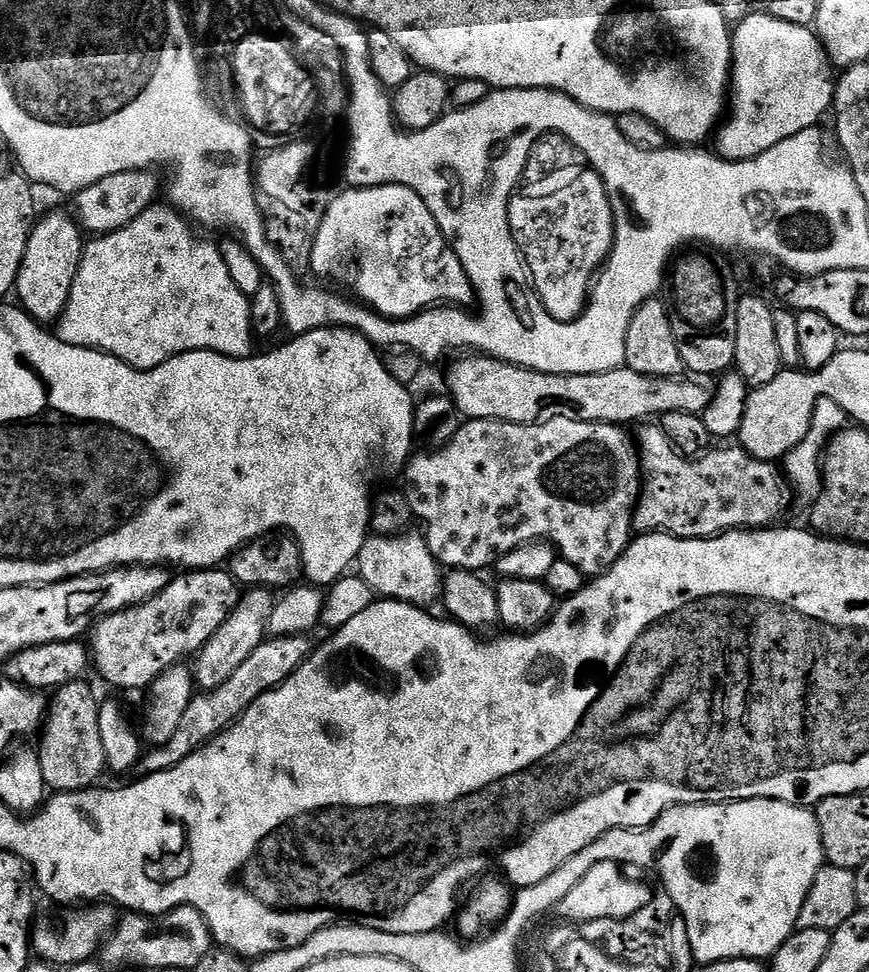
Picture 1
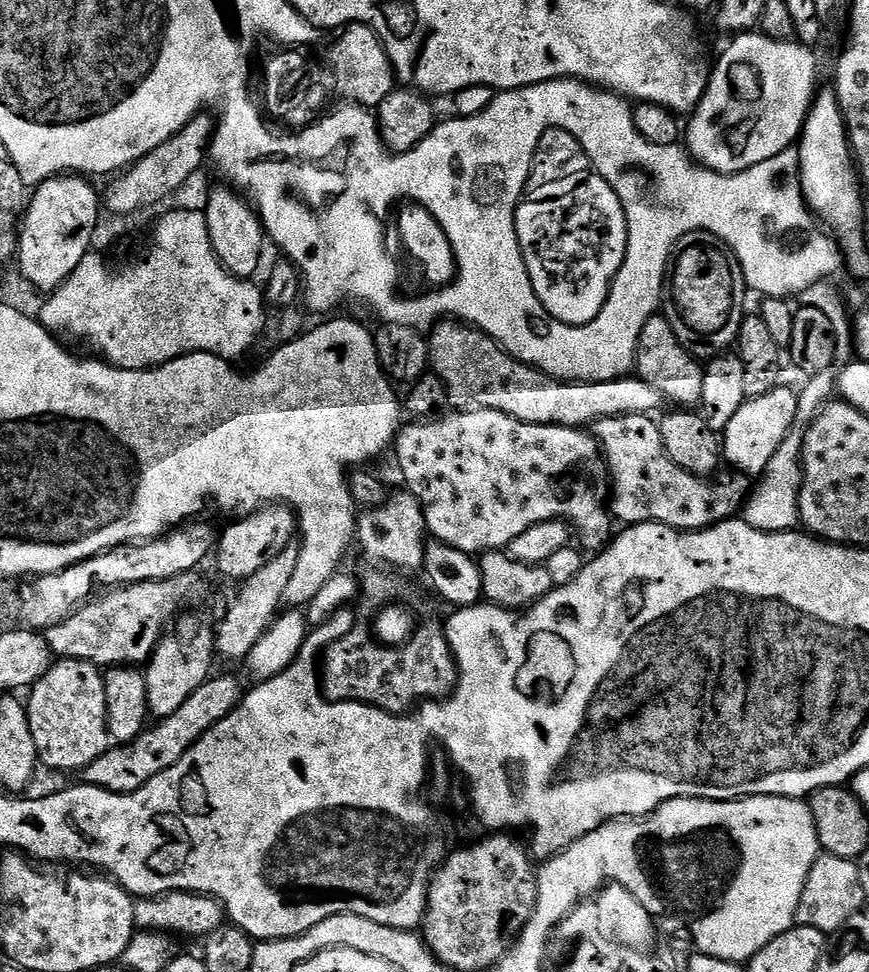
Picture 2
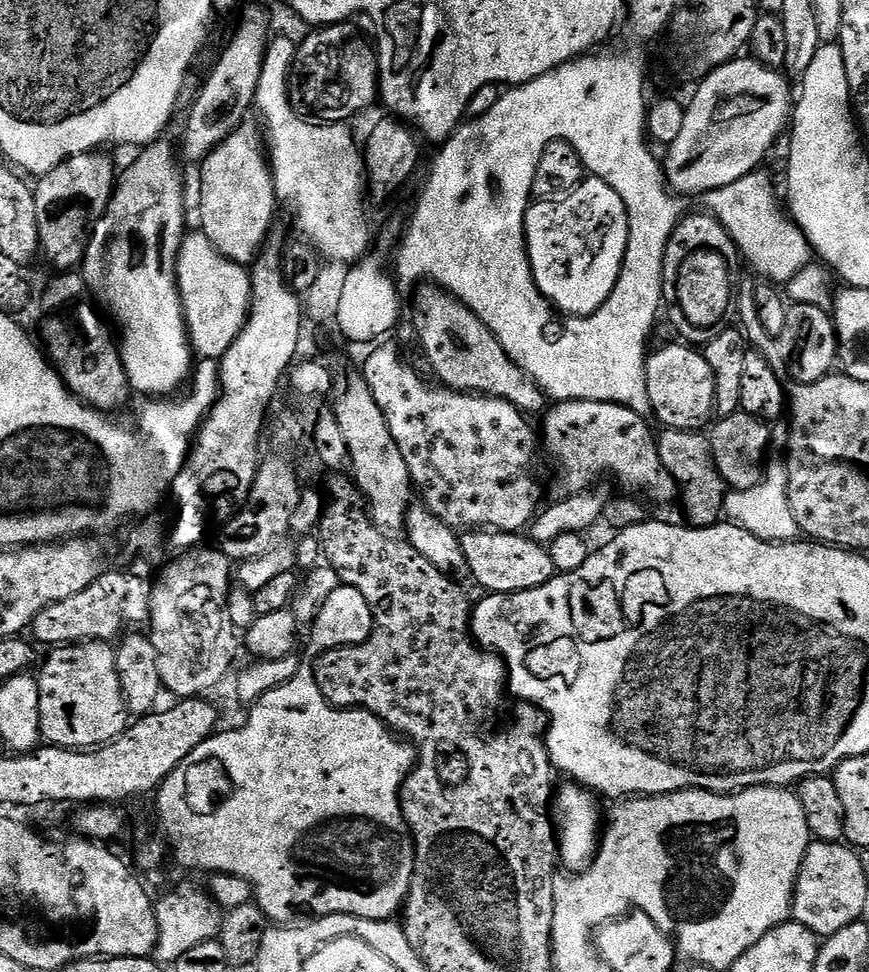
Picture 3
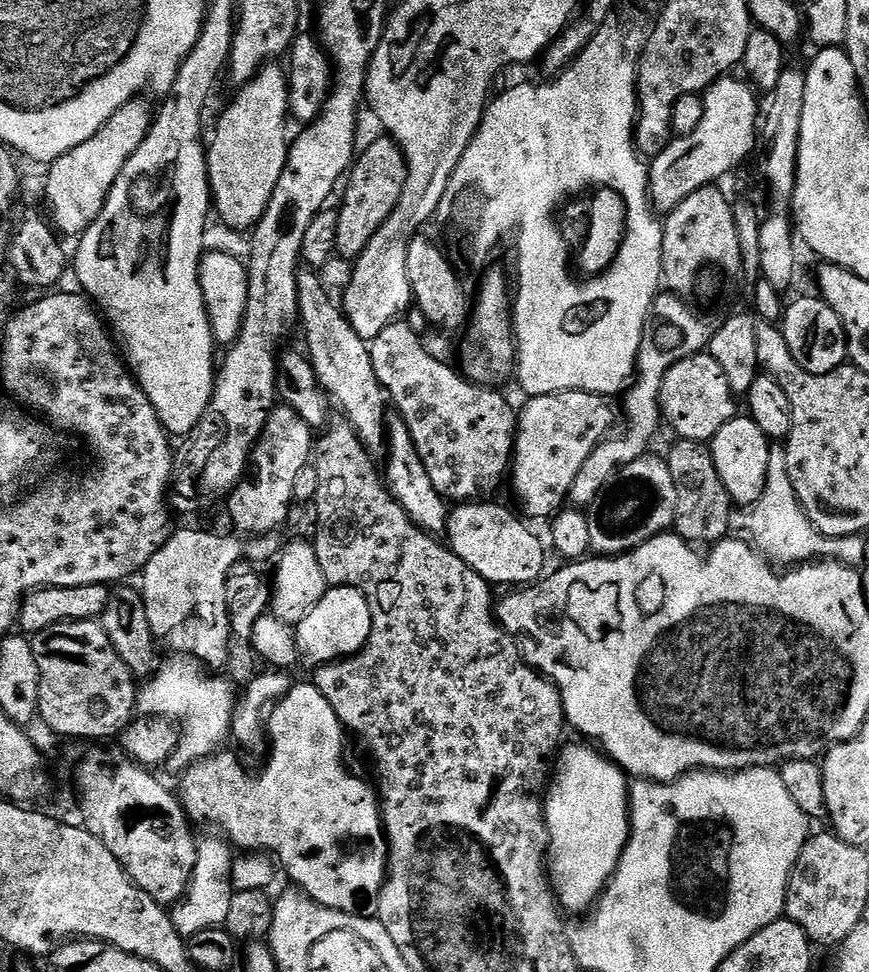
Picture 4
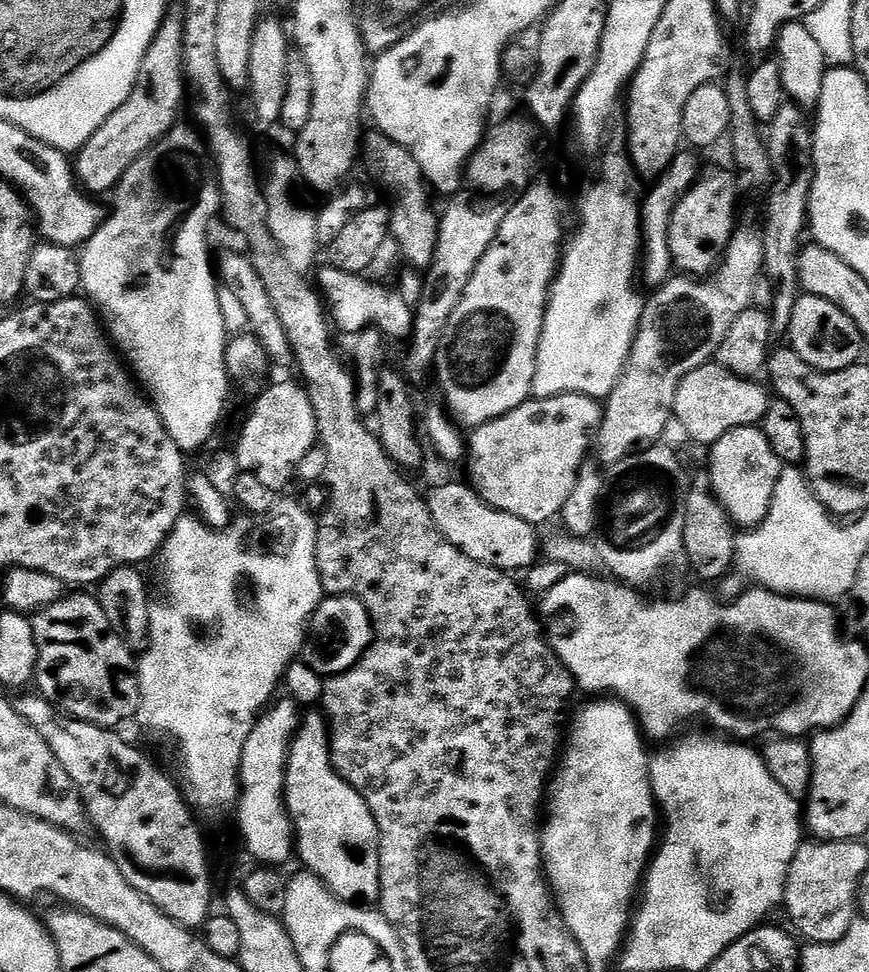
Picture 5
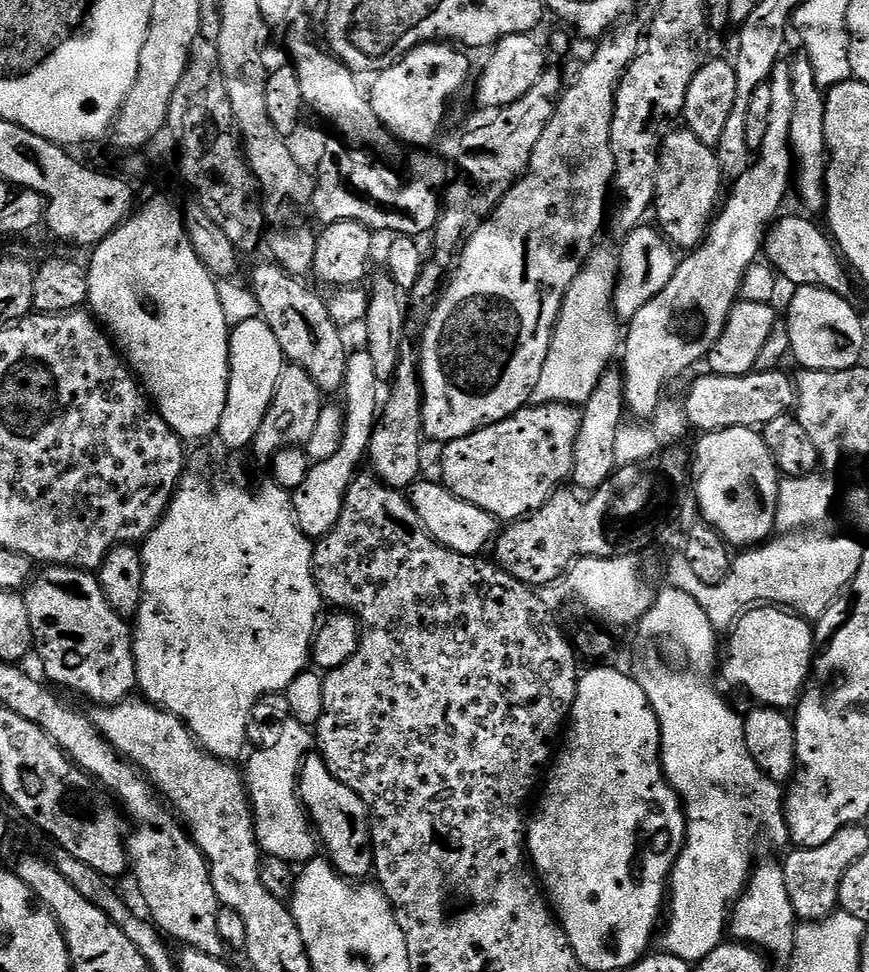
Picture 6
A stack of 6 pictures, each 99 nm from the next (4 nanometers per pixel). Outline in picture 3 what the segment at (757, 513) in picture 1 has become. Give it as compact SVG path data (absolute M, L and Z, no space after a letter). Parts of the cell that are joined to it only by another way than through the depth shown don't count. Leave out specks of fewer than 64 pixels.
M561 400L553 403L543 413L542 419L543 451L545 448L560 467L560 477L552 484L556 500L585 492L607 472L616 476L617 482L628 491L625 493L645 492L656 504L668 504L677 499L676 479L658 458L657 433L652 432L649 421L633 408L593 400Z

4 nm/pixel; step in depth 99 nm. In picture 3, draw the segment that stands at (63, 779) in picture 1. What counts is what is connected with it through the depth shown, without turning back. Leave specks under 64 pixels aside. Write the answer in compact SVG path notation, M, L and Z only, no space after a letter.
M85 640L83 644L65 644L51 649L38 671L40 682L40 735L51 747L87 750L108 744L123 734L130 723L124 706L122 686L116 669L116 648L111 643Z

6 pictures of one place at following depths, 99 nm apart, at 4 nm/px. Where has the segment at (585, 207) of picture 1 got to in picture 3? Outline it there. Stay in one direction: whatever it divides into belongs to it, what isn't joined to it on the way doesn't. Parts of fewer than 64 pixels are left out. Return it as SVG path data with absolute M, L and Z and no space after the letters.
M590 176L562 201L535 201L524 216L525 248L536 288L561 313L589 316L604 304L617 284L629 245L629 216L618 192L605 180Z

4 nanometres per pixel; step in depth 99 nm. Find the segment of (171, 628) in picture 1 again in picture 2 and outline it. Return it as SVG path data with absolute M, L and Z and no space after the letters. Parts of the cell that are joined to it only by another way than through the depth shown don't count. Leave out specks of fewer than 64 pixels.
M187 572L173 580L138 582L105 591L83 604L70 618L58 622L58 626L47 629L48 645L55 657L90 660L104 670L147 665L165 635L164 627L181 615L180 608L199 598L204 584L198 577L196 572Z

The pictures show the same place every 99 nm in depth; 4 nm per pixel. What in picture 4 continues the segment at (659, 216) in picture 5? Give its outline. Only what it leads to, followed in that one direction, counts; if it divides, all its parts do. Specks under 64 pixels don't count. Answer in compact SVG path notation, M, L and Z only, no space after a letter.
M721 78L703 93L702 122L698 122L692 132L677 135L651 161L648 186L650 203L657 213L673 212L694 194L694 190L720 182L727 172L734 171L751 154L752 147L757 147L761 101L751 83L732 79Z

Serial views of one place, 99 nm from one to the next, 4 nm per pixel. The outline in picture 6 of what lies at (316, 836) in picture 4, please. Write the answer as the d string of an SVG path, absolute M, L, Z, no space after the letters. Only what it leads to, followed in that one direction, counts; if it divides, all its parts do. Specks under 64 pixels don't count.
M310 754L300 768L300 800L304 803L311 820L313 829L324 844L328 847L327 859L332 861L333 868L341 876L348 877L353 882L360 882L364 876L373 871L372 859L372 826L369 820L368 807L330 770L324 765L324 758L319 754Z

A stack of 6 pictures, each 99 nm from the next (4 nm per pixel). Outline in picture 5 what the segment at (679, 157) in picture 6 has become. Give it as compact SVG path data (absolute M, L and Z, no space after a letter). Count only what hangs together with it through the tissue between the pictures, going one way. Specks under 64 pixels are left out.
M716 168L713 172L705 171L697 179L696 183L688 189L688 193L678 201L672 211L672 217L668 223L668 241L670 242L670 254L673 265L681 273L692 278L704 278L716 271L720 267L720 261L724 259L724 251L728 248L728 243L732 241L732 236L737 230L736 203L742 197L742 189L737 184L737 177L731 171L723 172Z

